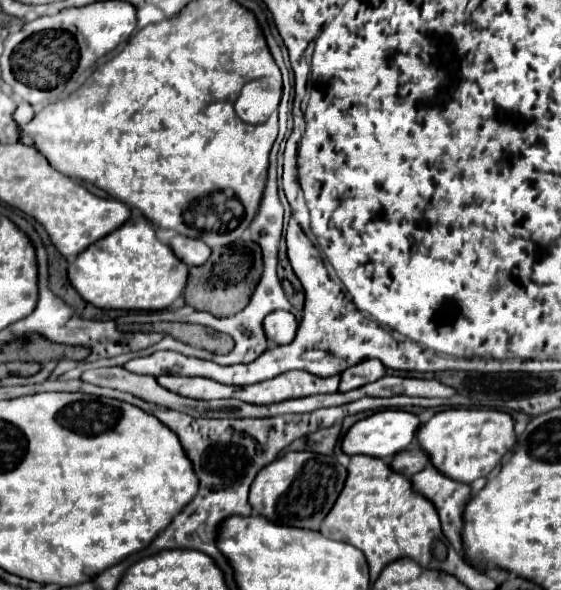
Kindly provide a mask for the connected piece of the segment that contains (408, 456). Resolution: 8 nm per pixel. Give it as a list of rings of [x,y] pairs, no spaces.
[[[405,449],[389,461],[389,465],[393,465],[397,473],[405,473],[405,477],[413,477],[415,473],[423,471],[427,463],[429,463],[429,455],[423,449]]]

